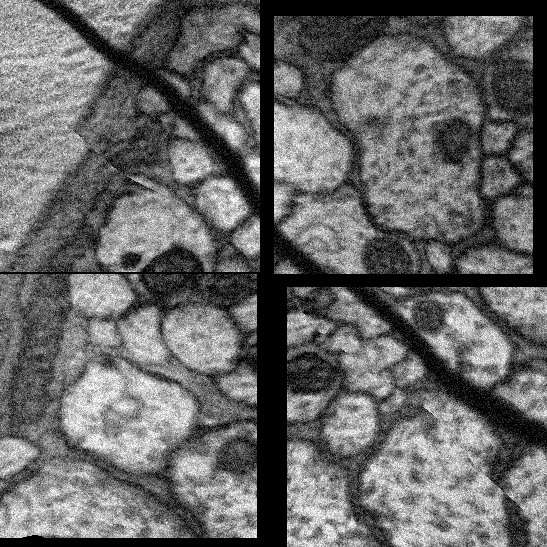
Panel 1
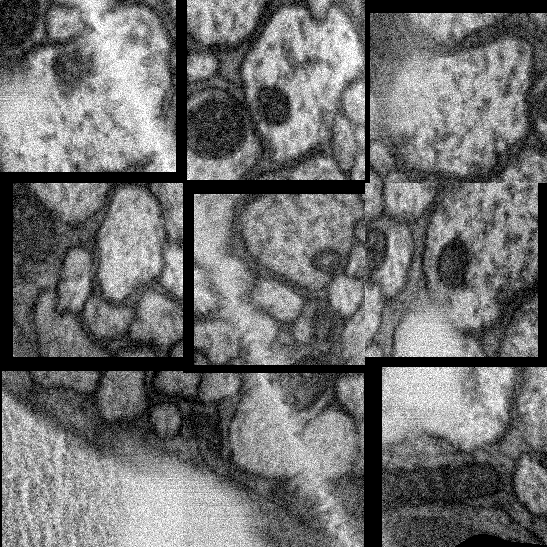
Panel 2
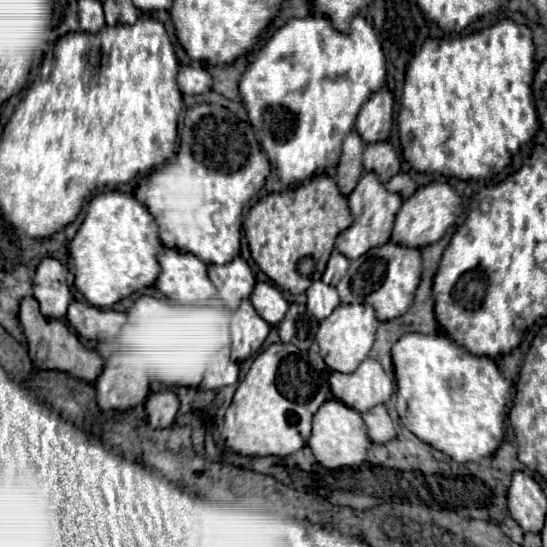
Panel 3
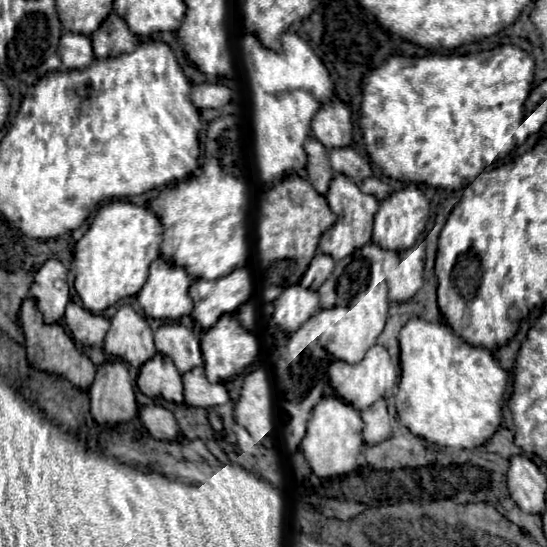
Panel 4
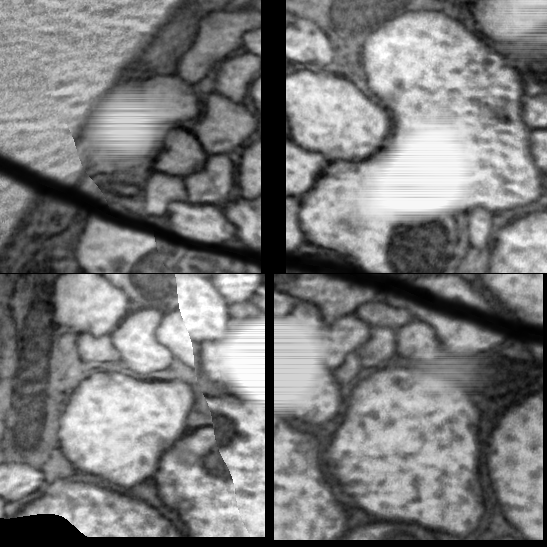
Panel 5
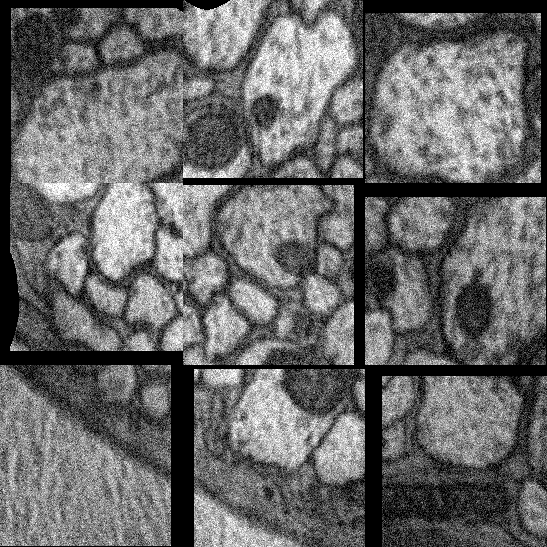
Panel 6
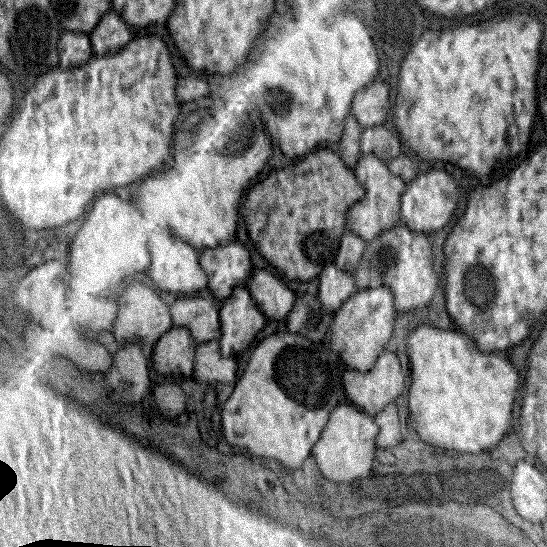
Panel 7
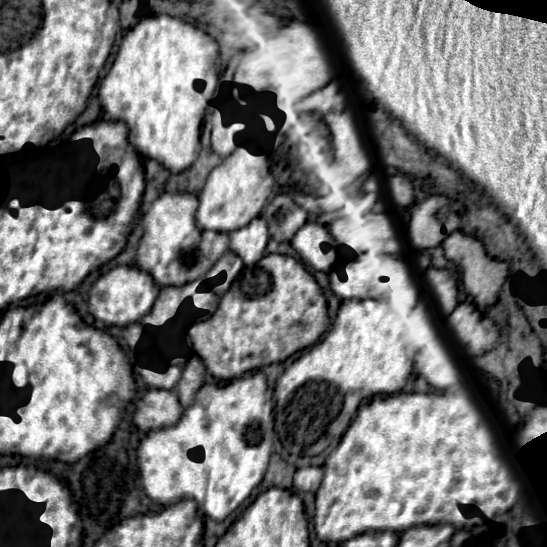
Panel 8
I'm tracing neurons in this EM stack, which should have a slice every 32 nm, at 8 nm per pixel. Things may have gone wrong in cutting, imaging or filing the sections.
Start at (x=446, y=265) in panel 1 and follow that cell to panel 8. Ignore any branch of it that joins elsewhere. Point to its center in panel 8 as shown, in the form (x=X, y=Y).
(x=310, y=477)

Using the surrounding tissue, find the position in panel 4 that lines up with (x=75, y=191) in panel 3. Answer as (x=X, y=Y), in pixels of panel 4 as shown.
(x=79, y=201)

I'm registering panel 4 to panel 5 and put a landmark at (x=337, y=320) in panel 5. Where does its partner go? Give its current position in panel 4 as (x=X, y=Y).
(x=334, y=210)

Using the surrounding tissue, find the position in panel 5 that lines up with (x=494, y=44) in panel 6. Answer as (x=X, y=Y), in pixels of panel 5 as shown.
(x=467, y=503)

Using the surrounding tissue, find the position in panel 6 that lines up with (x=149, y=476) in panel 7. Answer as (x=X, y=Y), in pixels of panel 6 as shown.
(x=135, y=486)

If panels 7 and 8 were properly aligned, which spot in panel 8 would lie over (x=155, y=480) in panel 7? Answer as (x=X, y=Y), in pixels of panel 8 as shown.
(x=437, y=121)

